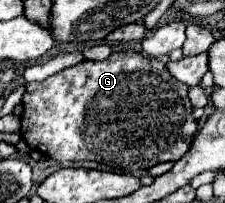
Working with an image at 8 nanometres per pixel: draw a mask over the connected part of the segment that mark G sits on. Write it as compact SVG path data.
M119 51L119 53L113 53L105 61L83 61L79 65L67 67L67 69L51 75L49 79L45 79L41 83L27 83L27 91L23 95L21 135L35 151L41 151L55 161L97 161L97 163L109 165L113 169L119 167L121 171L141 171L141 169L149 169L149 167L163 163L163 161L179 161L187 153L189 143L191 143L193 135L197 133L197 121L193 119L191 109L193 107L191 107L191 101L187 99L187 87L183 83L177 83L177 79L173 79L173 75L169 75L163 61L145 57L139 51Z

